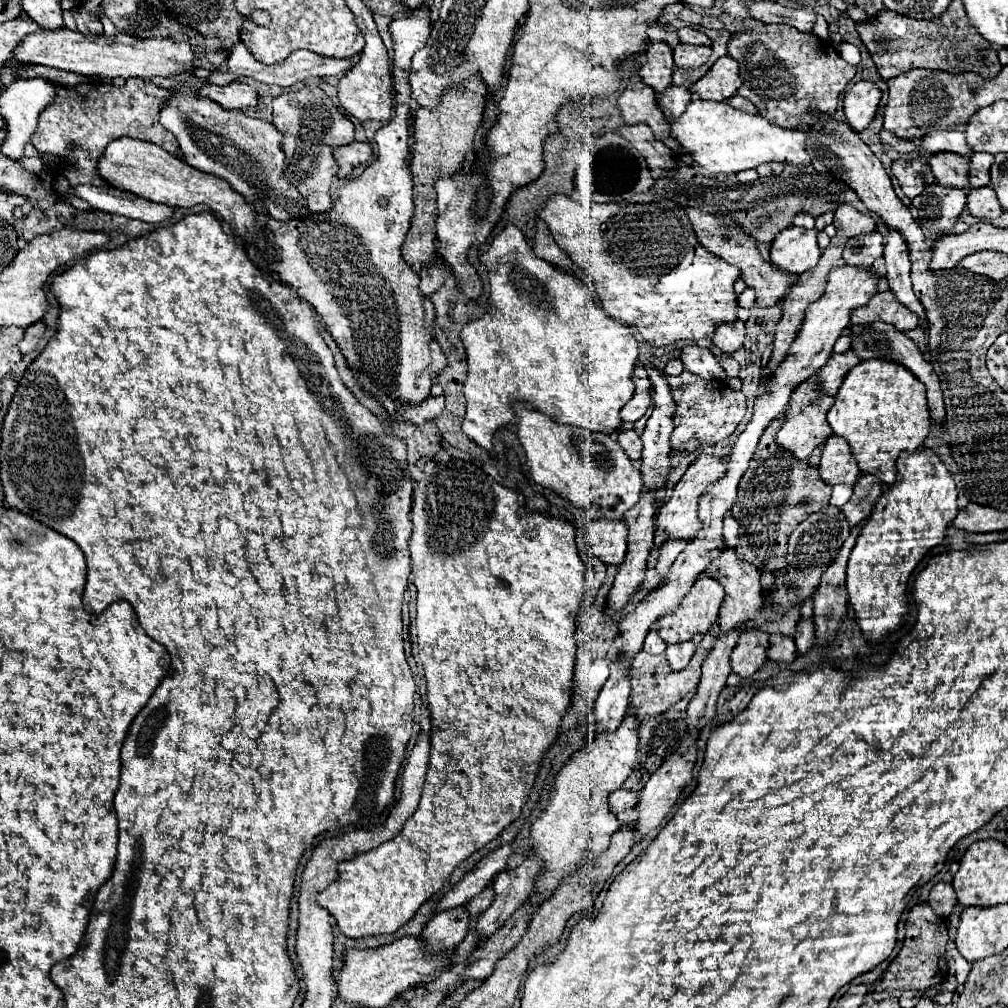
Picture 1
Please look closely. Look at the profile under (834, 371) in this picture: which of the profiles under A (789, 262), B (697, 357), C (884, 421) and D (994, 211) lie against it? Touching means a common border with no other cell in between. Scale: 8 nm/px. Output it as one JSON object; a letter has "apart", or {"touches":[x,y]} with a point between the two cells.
{"A":"apart","B":"apart","C":{"touches":[845,377]},"D":"apart"}

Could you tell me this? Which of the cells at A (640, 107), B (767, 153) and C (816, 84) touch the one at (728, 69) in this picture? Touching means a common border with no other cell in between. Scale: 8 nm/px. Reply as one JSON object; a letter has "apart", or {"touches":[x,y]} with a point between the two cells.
{"A":"apart","B":{"touches":[710,99]},"C":{"touches":[739,71]}}

